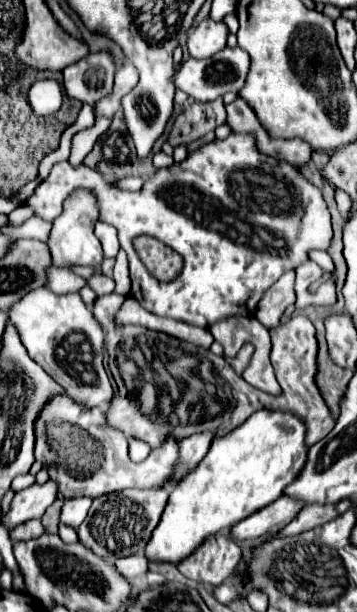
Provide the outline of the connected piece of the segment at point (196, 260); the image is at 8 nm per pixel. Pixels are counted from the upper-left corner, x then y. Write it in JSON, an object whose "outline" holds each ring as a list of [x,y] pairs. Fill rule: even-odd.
{"outline":[[[232,133],[232,135],[228,135],[228,137],[222,139],[222,141],[216,139],[216,141],[212,141],[212,143],[202,145],[198,151],[190,153],[190,155],[186,157],[186,161],[174,163],[174,167],[158,169],[158,171],[154,173],[154,177],[150,177],[150,179],[144,183],[144,191],[138,191],[138,193],[132,193],[132,191],[116,191],[116,187],[110,185],[110,183],[106,183],[106,181],[100,177],[100,173],[96,173],[94,169],[88,169],[86,165],[74,167],[74,165],[70,165],[68,161],[60,161],[60,163],[56,163],[56,165],[52,167],[50,175],[46,177],[46,181],[42,181],[42,183],[36,187],[34,195],[26,199],[26,203],[36,211],[36,217],[42,217],[42,219],[46,219],[46,221],[54,221],[54,217],[58,217],[60,213],[62,213],[64,201],[66,201],[76,189],[90,189],[90,191],[94,193],[94,197],[98,199],[98,221],[110,223],[112,227],[116,227],[120,247],[128,253],[128,261],[130,261],[130,279],[132,279],[132,291],[130,291],[130,295],[132,295],[144,309],[152,311],[152,313],[156,313],[156,315],[170,317],[170,319],[176,319],[176,321],[184,321],[184,323],[190,323],[190,325],[196,325],[196,327],[208,327],[208,325],[212,325],[212,323],[216,323],[216,321],[220,321],[220,319],[224,319],[224,317],[230,317],[230,315],[244,315],[244,317],[254,315],[256,305],[258,305],[260,297],[264,295],[264,291],[266,291],[272,283],[276,283],[278,277],[280,277],[284,271],[296,269],[300,263],[304,263],[304,261],[308,259],[308,251],[312,251],[312,249],[328,249],[330,239],[332,239],[330,213],[328,213],[328,209],[326,209],[326,203],[324,203],[324,199],[322,199],[320,189],[316,189],[312,183],[308,183],[308,181],[302,177],[302,173],[300,173],[298,169],[292,169],[292,165],[288,165],[286,161],[278,161],[278,159],[260,155],[258,149],[256,149],[256,145],[254,145],[254,141],[252,141],[252,137],[248,137],[248,135],[238,135],[238,133],[236,133],[236,135]],[[140,235],[156,237],[156,239],[160,239],[164,245],[168,245],[170,249],[174,249],[176,253],[182,255],[184,267],[182,267],[180,275],[178,275],[174,281],[162,283],[162,281],[158,281],[156,277],[152,277],[150,271],[144,267],[144,263],[140,261],[140,257],[136,255],[134,245],[132,245],[132,241],[134,241],[136,237],[140,237]],[[240,271],[252,271],[252,273],[258,275],[260,281],[246,281],[246,279],[240,277]]]}

